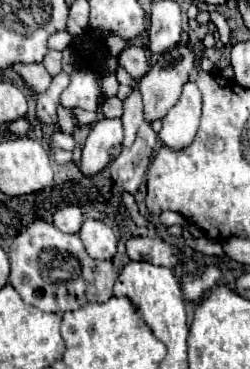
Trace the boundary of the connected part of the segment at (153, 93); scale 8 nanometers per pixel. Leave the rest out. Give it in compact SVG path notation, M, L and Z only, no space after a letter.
M176 45L174 49L162 53L158 57L158 61L152 65L152 69L138 83L135 83L133 78L120 65L116 68L116 77L120 84L140 89L142 101L144 101L144 119L150 125L152 121L162 119L166 115L166 111L178 101L180 91L182 91L182 85L188 81L194 63L196 63L196 55L186 45Z

